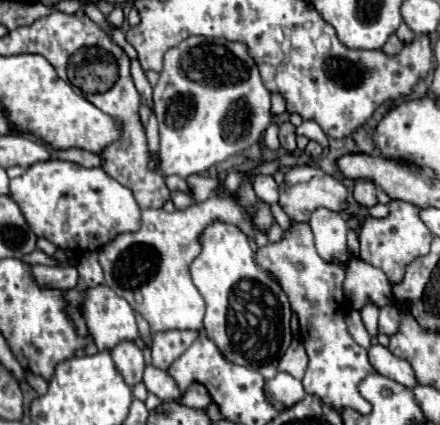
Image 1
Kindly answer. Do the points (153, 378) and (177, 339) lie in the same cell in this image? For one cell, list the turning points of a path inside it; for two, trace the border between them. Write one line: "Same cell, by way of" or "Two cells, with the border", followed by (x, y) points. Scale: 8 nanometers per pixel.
Two cells, with the border (150, 344), (150, 347), (152, 349), (152, 366), (154, 366), (154, 368), (159, 368), (160, 370), (168, 371)

